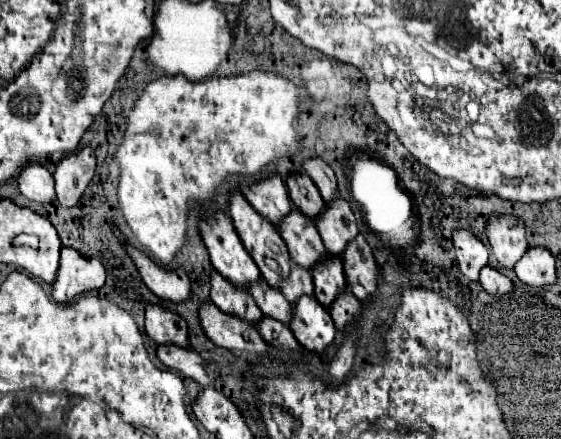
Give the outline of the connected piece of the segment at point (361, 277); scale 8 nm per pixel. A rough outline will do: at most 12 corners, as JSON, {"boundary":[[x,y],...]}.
{"boundary":[[363,234],[343,250],[347,288],[365,300],[377,290],[377,266]]}

